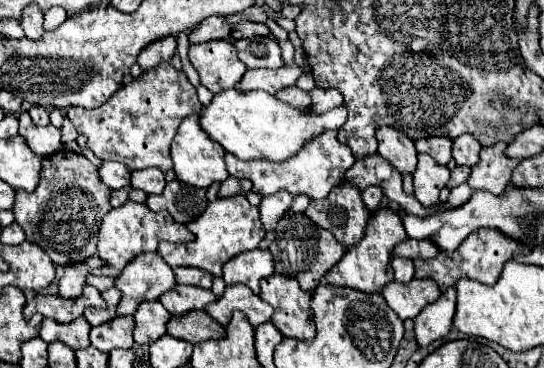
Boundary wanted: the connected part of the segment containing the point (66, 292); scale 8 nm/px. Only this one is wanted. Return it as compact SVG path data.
M99 255L83 261L83 263L75 263L65 267L63 277L59 279L59 295L65 299L77 299L83 293L83 287L87 283L87 275L95 269L95 267L103 267L105 261L99 259Z

